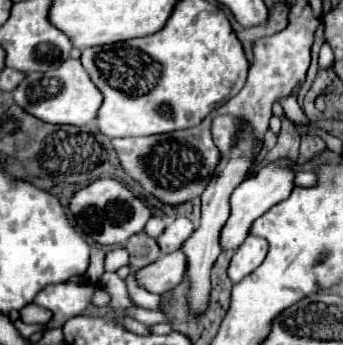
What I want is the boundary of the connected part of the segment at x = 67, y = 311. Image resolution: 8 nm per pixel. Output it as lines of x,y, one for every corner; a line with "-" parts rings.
89,283
49,285
47,289
43,289
43,293
39,293
39,297
35,297
33,303
53,313
47,329
61,329
71,317
79,315
83,309
91,305
95,291
97,291
97,285
89,285

